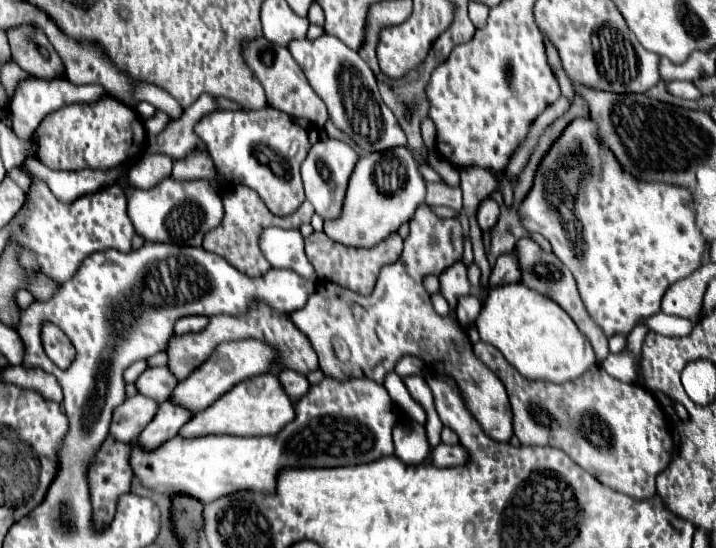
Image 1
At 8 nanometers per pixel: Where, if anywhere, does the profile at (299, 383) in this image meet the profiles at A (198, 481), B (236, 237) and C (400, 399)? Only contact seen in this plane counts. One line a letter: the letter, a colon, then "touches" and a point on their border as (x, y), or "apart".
A: touches (302, 395)
B: apart
C: apart

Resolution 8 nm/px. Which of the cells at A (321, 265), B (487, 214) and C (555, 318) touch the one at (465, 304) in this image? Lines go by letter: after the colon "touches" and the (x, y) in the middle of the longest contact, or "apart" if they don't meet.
A: apart
B: apart
C: touches (479, 313)

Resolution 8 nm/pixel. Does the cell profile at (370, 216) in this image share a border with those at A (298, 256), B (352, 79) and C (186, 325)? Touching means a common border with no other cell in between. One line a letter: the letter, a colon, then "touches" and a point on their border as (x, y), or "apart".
A: apart
B: touches (376, 151)
C: apart

